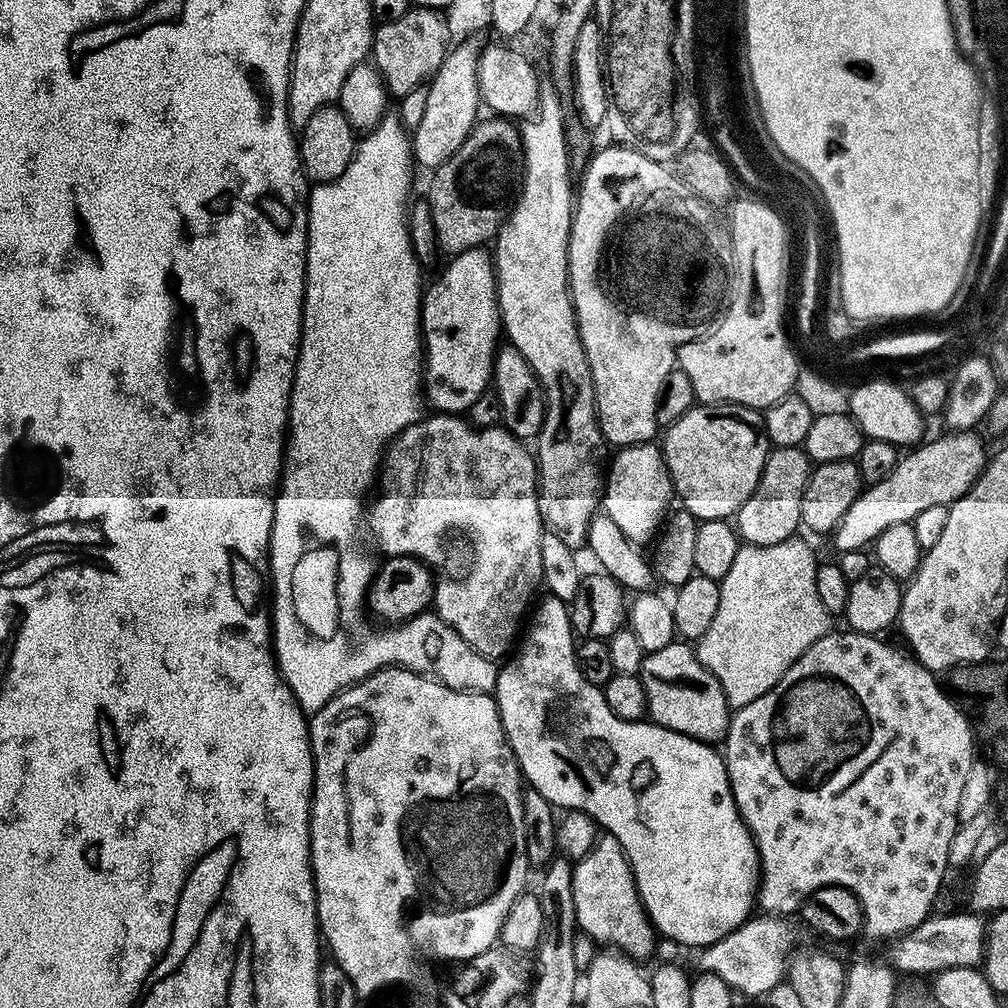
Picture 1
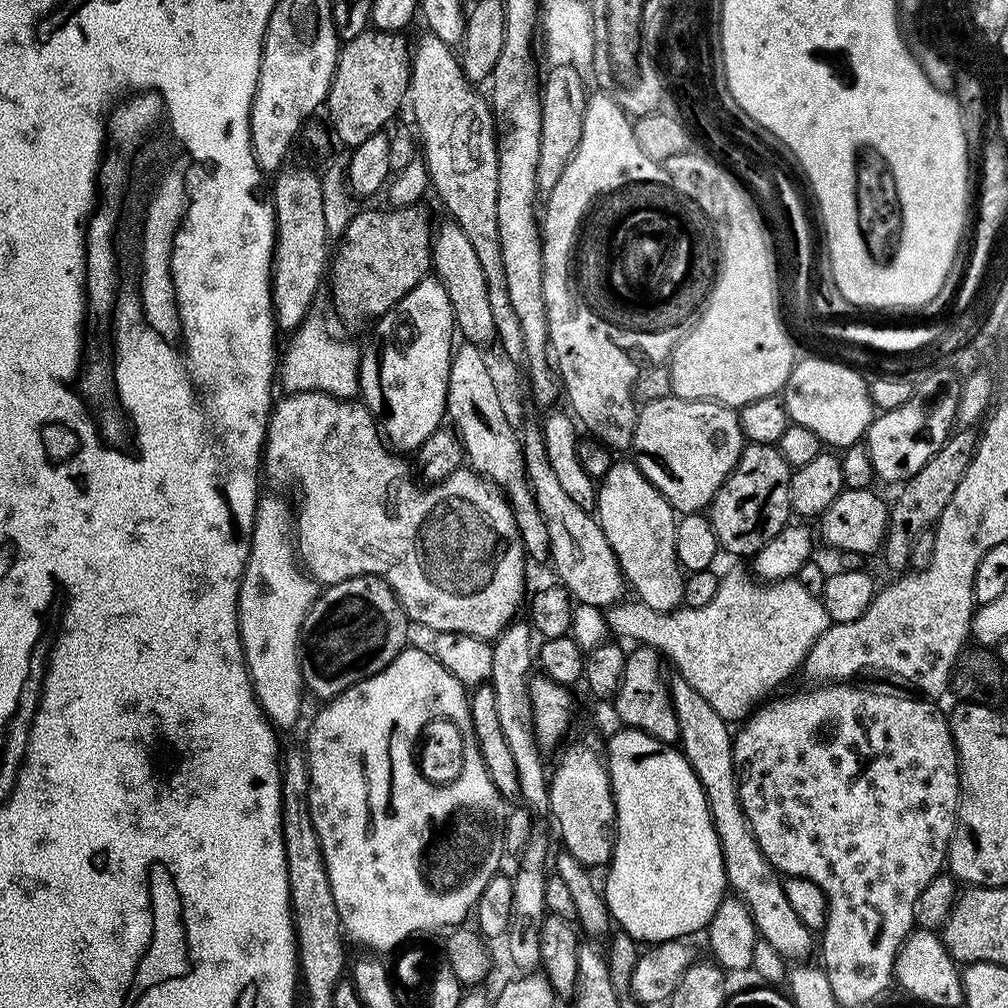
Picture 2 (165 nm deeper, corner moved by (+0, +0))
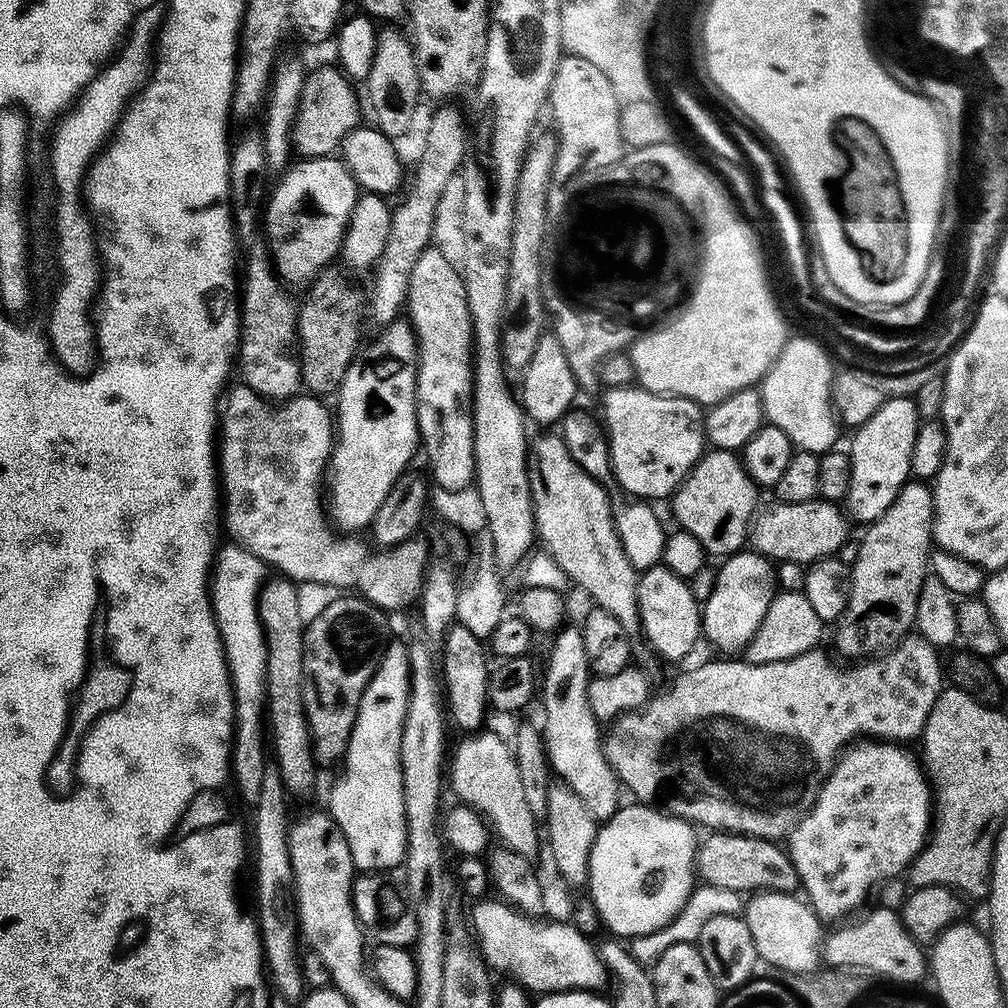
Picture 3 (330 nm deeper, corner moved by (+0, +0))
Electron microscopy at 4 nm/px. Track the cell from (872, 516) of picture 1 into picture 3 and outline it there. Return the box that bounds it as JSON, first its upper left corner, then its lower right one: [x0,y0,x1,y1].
[702,550,777,654]

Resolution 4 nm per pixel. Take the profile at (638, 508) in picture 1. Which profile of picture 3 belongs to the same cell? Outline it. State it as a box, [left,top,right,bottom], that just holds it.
[638,566,702,660]

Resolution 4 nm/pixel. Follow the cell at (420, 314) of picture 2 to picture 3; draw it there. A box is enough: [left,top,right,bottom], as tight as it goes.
[326,318,421,534]

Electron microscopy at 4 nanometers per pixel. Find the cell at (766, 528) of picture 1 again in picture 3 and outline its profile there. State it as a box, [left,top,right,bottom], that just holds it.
[670,448,758,558]

